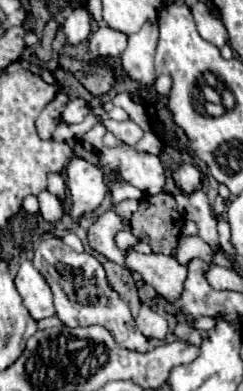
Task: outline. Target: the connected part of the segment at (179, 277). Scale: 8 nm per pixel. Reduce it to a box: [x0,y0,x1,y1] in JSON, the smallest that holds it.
[125,250,187,302]

